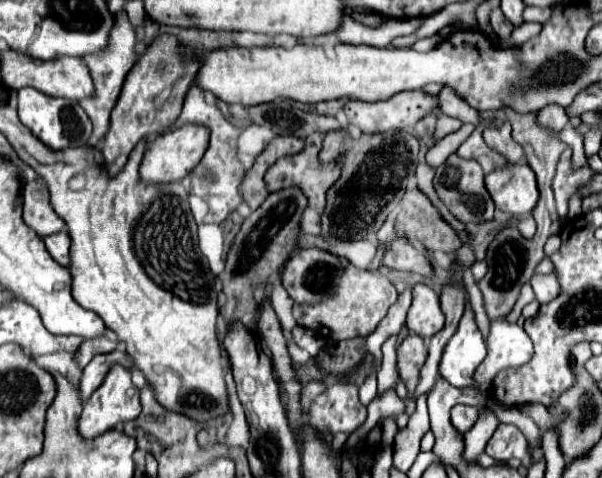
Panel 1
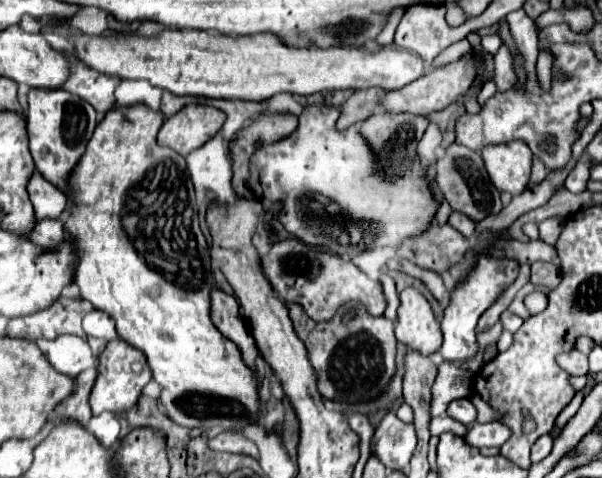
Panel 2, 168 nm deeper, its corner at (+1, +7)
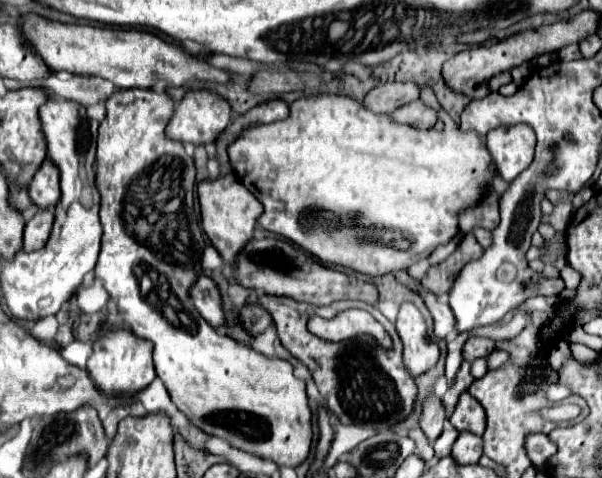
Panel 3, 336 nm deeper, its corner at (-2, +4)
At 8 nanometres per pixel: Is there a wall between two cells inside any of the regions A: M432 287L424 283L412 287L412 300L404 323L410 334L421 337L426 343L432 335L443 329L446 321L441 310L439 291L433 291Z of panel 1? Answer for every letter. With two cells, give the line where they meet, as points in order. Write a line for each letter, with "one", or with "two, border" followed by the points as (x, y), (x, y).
A: one

